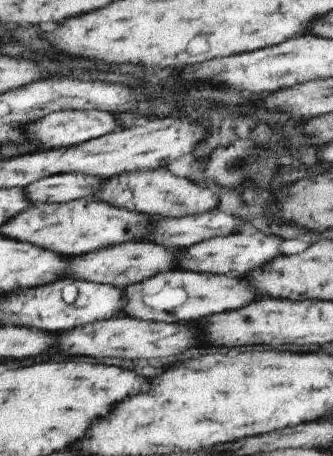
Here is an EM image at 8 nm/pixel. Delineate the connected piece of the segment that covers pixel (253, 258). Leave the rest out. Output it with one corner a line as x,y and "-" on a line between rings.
261,232
253,234
231,233
227,236
203,240
189,248
177,249
177,256
173,260
174,266
179,270
193,271
212,275
235,275
245,276
245,272
251,272
255,268
261,268
281,255
279,252
279,238
271,234
265,235

